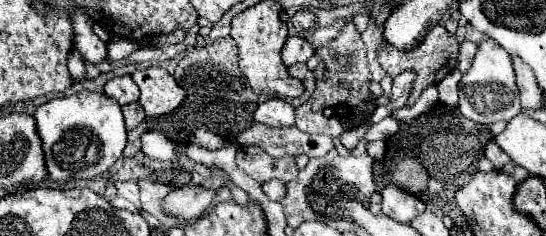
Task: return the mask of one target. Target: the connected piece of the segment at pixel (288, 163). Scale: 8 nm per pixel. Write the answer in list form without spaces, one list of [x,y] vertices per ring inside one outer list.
[[[257,145],[237,151],[237,167],[241,167],[247,175],[251,175],[259,183],[265,183],[269,179],[281,179],[287,183],[293,181],[299,173],[299,167],[293,157],[273,159]]]

